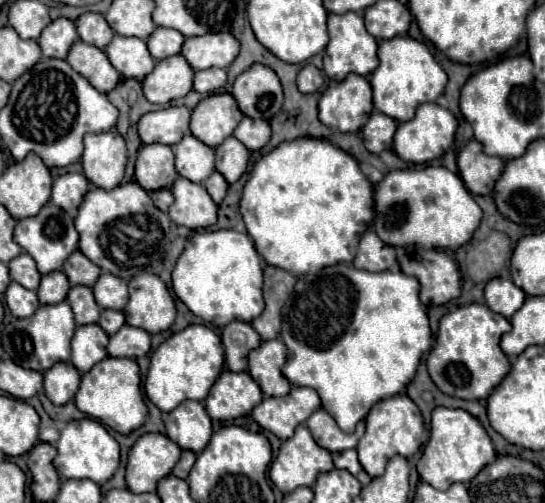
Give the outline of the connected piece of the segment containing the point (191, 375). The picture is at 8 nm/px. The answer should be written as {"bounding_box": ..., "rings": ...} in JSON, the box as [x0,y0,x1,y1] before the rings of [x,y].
{"bounding_box":[144,325,224,413],"rings":[[[190,325],[184,331],[174,333],[152,353],[144,391],[160,411],[168,413],[186,399],[204,401],[206,393],[210,391],[212,383],[222,373],[222,369],[224,369],[224,349],[220,337],[206,325]]]}

